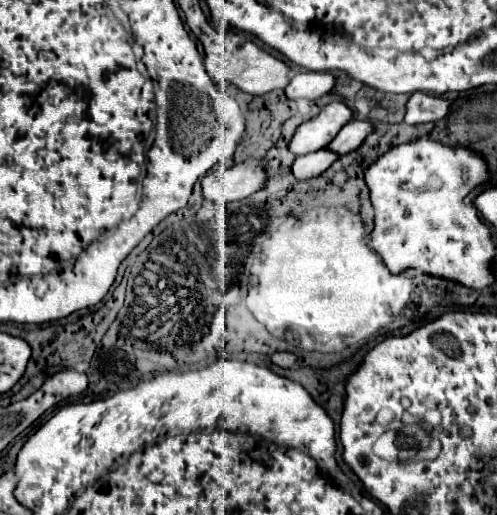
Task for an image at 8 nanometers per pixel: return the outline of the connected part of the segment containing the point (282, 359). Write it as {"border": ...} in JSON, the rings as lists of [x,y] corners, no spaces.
{"border":[[[276,352],[276,354],[272,356],[272,362],[278,364],[280,368],[292,368],[294,362],[296,362],[296,356],[290,354],[290,352]]]}

